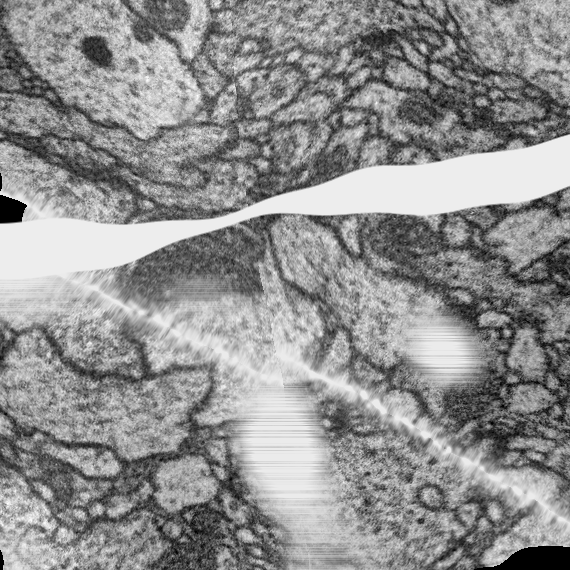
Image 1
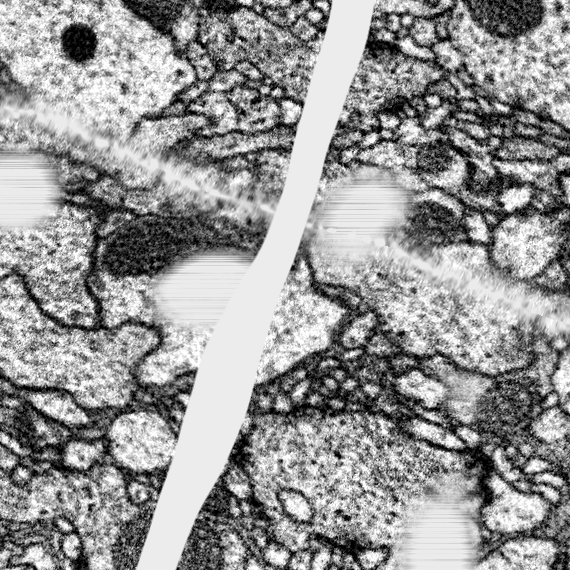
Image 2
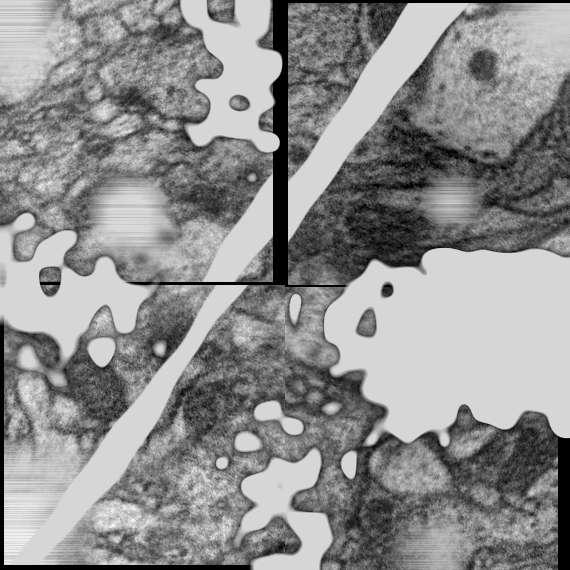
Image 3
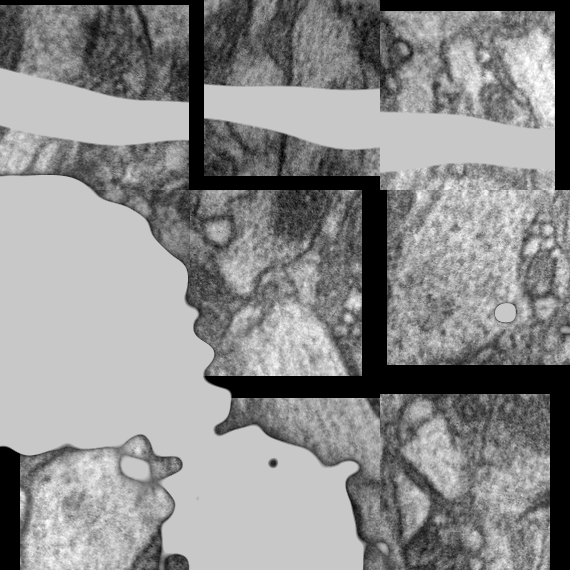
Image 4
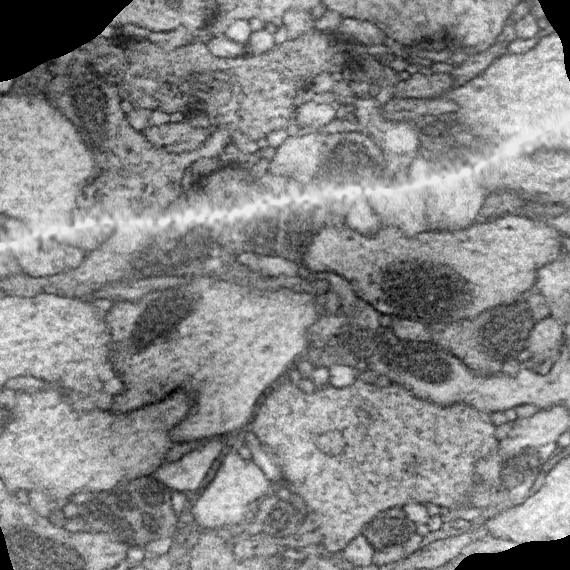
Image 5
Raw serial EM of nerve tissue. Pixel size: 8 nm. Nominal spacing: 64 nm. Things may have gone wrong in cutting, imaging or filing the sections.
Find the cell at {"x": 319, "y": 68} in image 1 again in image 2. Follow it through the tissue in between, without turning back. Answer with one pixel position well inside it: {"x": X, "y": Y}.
{"x": 291, "y": 113}

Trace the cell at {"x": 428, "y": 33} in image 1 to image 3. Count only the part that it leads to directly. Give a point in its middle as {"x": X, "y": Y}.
{"x": 64, "y": 96}

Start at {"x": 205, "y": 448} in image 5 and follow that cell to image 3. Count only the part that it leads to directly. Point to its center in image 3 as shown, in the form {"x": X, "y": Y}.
{"x": 464, "y": 446}

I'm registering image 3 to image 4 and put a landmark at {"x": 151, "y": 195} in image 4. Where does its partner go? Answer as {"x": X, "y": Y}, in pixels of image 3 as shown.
{"x": 101, "y": 144}

